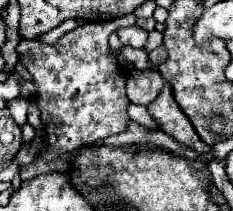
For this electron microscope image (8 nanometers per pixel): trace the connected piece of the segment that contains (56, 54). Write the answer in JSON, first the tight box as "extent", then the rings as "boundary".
{"extent":[19,20,127,180],"boundary":[[[119,20],[95,24],[91,22],[87,26],[75,28],[75,36],[61,36],[55,44],[45,44],[37,38],[19,42],[19,56],[37,88],[35,102],[41,110],[41,122],[47,132],[45,148],[41,150],[39,158],[35,158],[27,166],[21,166],[23,180],[51,170],[67,170],[69,162],[59,162],[61,154],[73,152],[79,146],[87,146],[99,138],[121,134],[127,130],[127,72],[121,70],[117,58],[111,54],[111,48],[107,44],[109,36],[119,26],[127,24],[119,24]]]}

